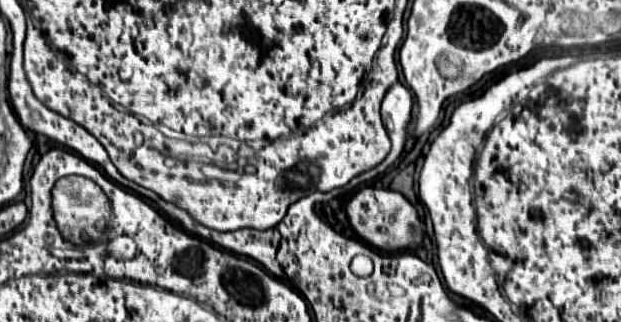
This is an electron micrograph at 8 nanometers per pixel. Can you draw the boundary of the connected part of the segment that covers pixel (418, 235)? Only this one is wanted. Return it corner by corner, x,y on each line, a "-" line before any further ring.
363,188
351,196
347,202
347,220
353,232
383,252
397,252
407,248
417,248
423,244
425,228
417,214
417,208
395,190
377,190
377,188

